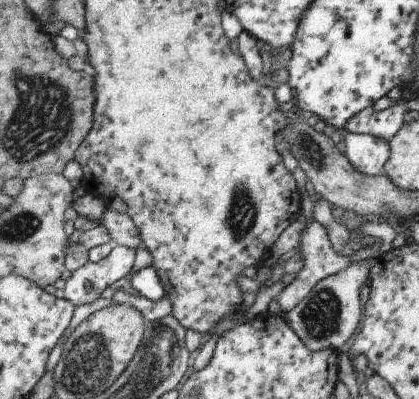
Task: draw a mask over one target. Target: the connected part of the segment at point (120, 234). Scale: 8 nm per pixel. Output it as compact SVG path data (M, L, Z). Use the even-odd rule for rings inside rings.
M107 204L103 213L102 225L119 245L133 249L141 248L140 232L135 227L133 219L127 215L125 209L116 211Z

